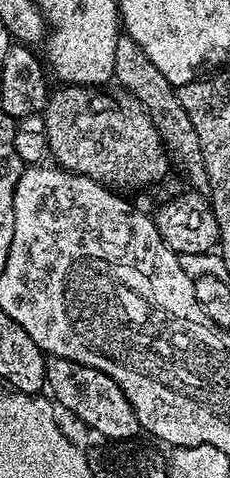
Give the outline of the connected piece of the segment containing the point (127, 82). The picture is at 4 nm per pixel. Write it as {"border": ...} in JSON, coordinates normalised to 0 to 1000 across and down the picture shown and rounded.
{"border":[[[552,69],[526,71],[513,96],[496,103],[496,144],[500,172],[535,188],[561,190],[626,222],[652,253],[670,253],[735,335],[757,343],[761,356],[770,349],[817,372],[813,389],[843,400],[900,402],[904,364],[878,328],[878,303],[826,245],[809,245],[809,228],[791,228],[770,184],[748,182],[722,161],[704,161],[704,151],[670,138],[670,128],[652,128],[652,119],[617,111],[600,86],[583,86]]]}

